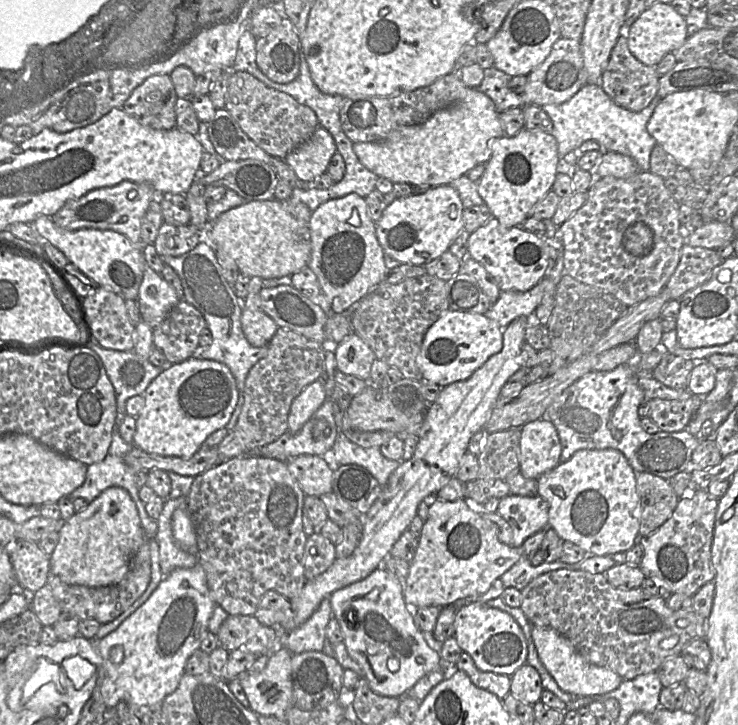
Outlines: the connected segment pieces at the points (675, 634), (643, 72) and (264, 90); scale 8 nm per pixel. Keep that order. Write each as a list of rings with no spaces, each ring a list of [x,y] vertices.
[[[562,568],[542,574],[521,590],[520,608],[532,625],[554,629],[566,637],[588,663],[608,668],[623,680],[656,672],[666,659],[680,655],[683,647],[691,640],[705,638],[706,619],[693,609],[672,610],[665,599],[652,596],[641,587],[615,588],[604,573],[591,574]]]
[[[621,34],[613,47],[606,69],[601,77],[601,87],[605,93],[620,107],[632,112],[645,109],[658,92],[659,79],[656,67],[644,65],[628,48],[625,34]]]
[[[236,71],[230,76],[224,109],[259,148],[279,159],[285,159],[288,153],[306,142],[319,126],[311,108],[286,93],[269,88],[247,72]]]

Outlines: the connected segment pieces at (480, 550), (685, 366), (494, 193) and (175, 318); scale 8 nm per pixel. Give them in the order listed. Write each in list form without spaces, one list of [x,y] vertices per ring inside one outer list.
[[[432,497],[428,518],[404,584],[405,602],[417,608],[443,608],[462,598],[482,596],[521,557],[539,550],[544,536],[545,530],[542,530],[527,538],[520,547],[506,545],[498,540],[495,530],[465,499],[449,502]]]
[[[664,353],[651,377],[676,390],[687,389],[688,378],[694,362],[671,353]]]
[[[523,128],[515,136],[497,138],[491,158],[477,183],[479,195],[505,228],[521,227],[530,210],[552,190],[559,164],[558,144],[552,134]]]
[[[180,299],[153,329],[153,346],[165,355],[169,363],[182,362],[192,357],[205,327],[203,315],[184,299]]]

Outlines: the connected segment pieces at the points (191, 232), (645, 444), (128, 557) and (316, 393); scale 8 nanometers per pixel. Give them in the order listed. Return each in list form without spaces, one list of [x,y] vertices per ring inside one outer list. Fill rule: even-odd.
[[[163,223],[153,245],[159,256],[181,256],[199,243],[200,231],[193,225]]]
[[[629,363],[621,364],[611,371],[593,370],[576,380],[553,401],[541,419],[550,420],[558,432],[562,448],[560,463],[566,462],[581,449],[613,448],[623,453],[635,473],[647,472],[663,479],[670,479],[680,472],[688,471],[691,467],[692,453],[700,440],[685,429],[679,432],[658,431],[655,434],[645,432],[638,415],[638,407],[645,400],[645,394],[638,379],[635,368]]]
[[[109,487],[80,512],[63,523],[56,547],[50,555],[50,573],[64,583],[102,587],[119,583],[131,561],[147,539],[135,502],[127,490]]]
[[[323,380],[308,385],[292,402],[288,416],[288,432],[297,433],[319,409],[326,398]]]

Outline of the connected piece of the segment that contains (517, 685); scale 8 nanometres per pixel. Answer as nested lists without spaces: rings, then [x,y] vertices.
[[[525,663],[511,676],[510,693],[519,700],[534,705],[541,699],[544,690],[537,670]]]

